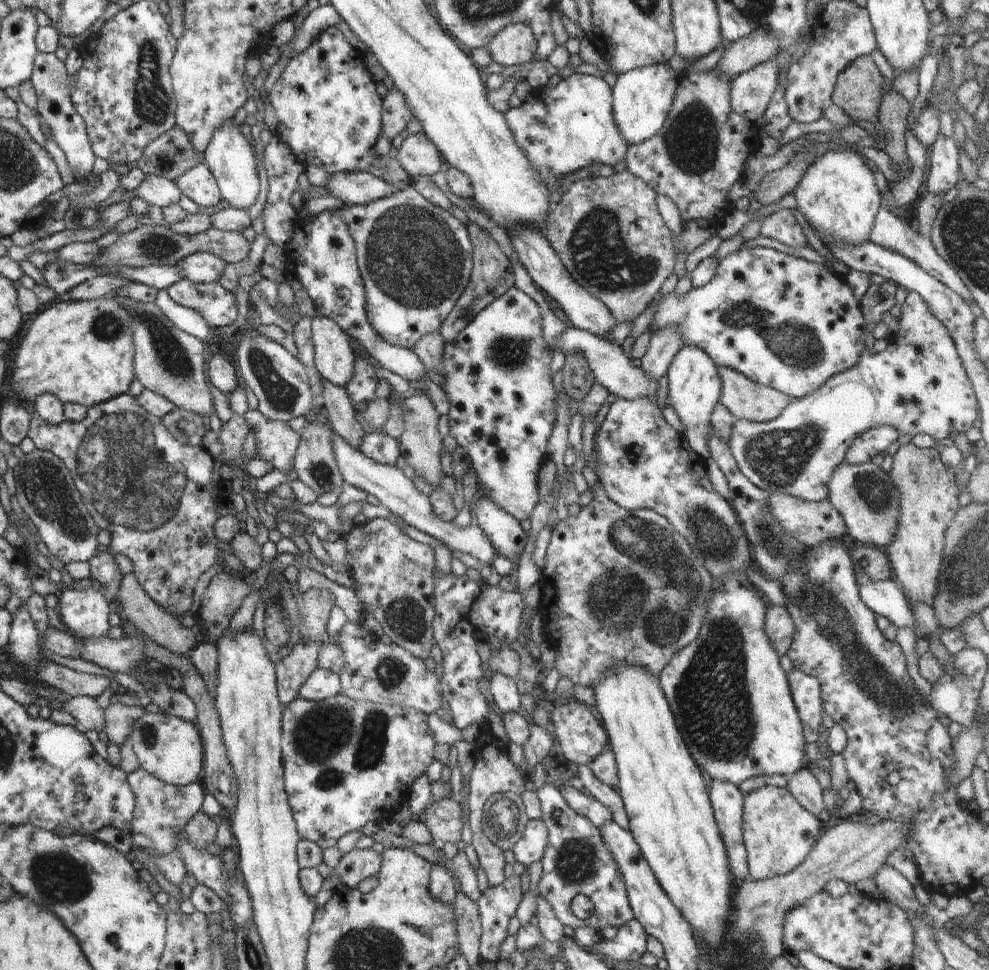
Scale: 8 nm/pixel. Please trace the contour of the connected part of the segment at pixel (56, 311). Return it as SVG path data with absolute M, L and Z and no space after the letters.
M112 294L87 301L70 301L59 298L52 302L44 312L40 312L30 323L16 354L14 354L14 372L12 388L24 402L31 402L39 394L49 392L57 396L65 405L78 403L86 408L103 403L120 395L128 394L134 380L135 344L130 314Z

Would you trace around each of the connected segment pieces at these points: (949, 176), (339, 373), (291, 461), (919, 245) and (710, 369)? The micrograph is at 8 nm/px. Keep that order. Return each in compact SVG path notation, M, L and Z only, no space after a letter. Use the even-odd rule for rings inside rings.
M940 133L930 148L930 167L923 190L933 195L944 195L962 178L958 164L958 148L953 138Z
M324 315L314 317L311 322L314 370L334 386L345 387L352 378L355 365L355 352L350 347L349 336L337 322Z
M255 406L250 407L243 417L246 419L249 428L254 428L256 457L269 460L276 470L286 472L288 480L293 480L295 477L292 471L295 465L295 454L301 439L299 432L294 431L288 423L268 420Z
M882 204L876 215L872 230L870 231L868 241L897 252L902 256L912 259L917 265L922 267L930 276L937 278L942 284L951 288L958 296L961 296L967 303L972 300L970 291L963 285L962 280L957 275L957 272L935 251L935 246L930 238L922 236L916 229L915 225L909 225L906 221L896 218L889 210L886 210Z
M687 344L676 353L666 373L671 406L684 425L683 434L688 439L692 450L699 454L704 462L711 456L707 438L712 434L710 422L712 409L719 402L723 388L718 367L708 353L703 351L703 348Z

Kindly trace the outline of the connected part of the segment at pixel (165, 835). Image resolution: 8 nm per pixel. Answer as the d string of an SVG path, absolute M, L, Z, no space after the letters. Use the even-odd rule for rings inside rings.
M142 767L127 775L127 781L135 796L131 832L134 844L143 848L152 857L174 854L177 850L177 835L203 806L206 792L201 781L175 787L152 776Z

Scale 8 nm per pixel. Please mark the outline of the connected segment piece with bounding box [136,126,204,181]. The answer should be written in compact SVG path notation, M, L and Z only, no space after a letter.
M172 127L146 146L136 162L145 175L156 175L174 181L188 169L204 163L187 134L180 127Z

